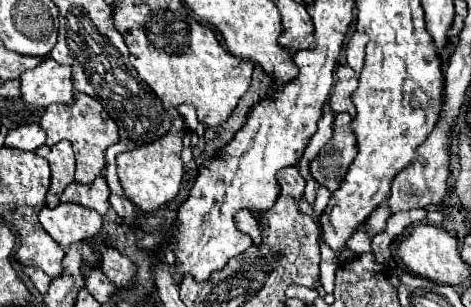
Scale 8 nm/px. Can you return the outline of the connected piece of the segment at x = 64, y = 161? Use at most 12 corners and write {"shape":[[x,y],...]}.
{"shape":[[72,144],[42,146],[38,156],[52,168],[46,206],[56,208],[60,194],[74,182]]}

